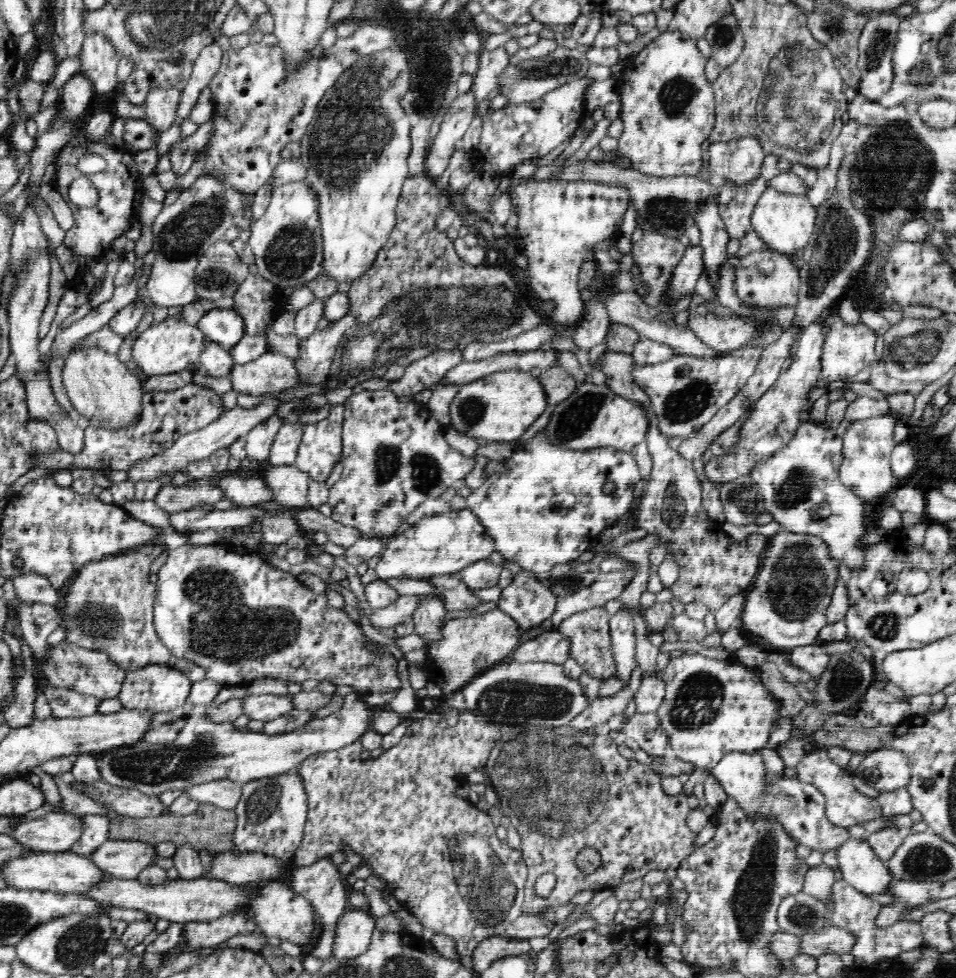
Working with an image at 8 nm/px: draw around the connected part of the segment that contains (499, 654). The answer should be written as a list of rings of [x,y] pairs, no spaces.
[[[501,609],[474,617],[449,616],[446,624],[442,626],[442,638],[428,642],[427,661],[424,665],[424,672],[428,674],[427,680],[440,686],[444,695],[448,696],[496,663],[509,660],[514,648],[520,642],[520,634],[517,622]]]

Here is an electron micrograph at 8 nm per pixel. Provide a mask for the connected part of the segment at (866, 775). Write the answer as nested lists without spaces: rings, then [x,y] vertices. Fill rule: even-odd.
[[[883,747],[865,754],[864,760],[856,769],[856,776],[880,793],[890,792],[908,787],[911,769],[904,752]]]

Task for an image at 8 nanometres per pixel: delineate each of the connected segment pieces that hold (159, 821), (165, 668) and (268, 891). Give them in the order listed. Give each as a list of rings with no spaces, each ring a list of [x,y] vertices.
[[[200,803],[199,808],[192,815],[166,814],[160,817],[134,819],[116,814],[109,818],[108,838],[110,840],[130,840],[156,845],[168,841],[174,844],[191,844],[191,847],[200,852],[206,849],[210,855],[236,851],[233,846],[232,834],[237,826],[235,811],[220,809],[212,804]]]
[[[150,663],[147,667],[127,672],[117,698],[120,699],[121,706],[126,710],[152,711],[152,713],[174,712],[179,714],[187,700],[187,696],[190,694],[192,683],[175,666]]]
[[[268,882],[266,888],[258,890],[260,894],[252,900],[253,919],[258,925],[259,930],[267,937],[274,936],[280,940],[288,940],[299,947],[307,947],[312,944],[312,934],[316,932],[316,919],[312,912],[309,902],[296,892],[291,886],[284,886],[284,882]]]

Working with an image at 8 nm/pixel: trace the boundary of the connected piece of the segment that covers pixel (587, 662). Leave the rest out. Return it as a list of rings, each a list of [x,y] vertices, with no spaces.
[[[604,606],[584,609],[568,616],[560,622],[559,631],[564,636],[570,637],[571,657],[582,666],[586,673],[592,678],[603,681],[606,678],[614,677],[616,672],[615,657],[612,648],[611,636],[609,633],[609,616]]]

